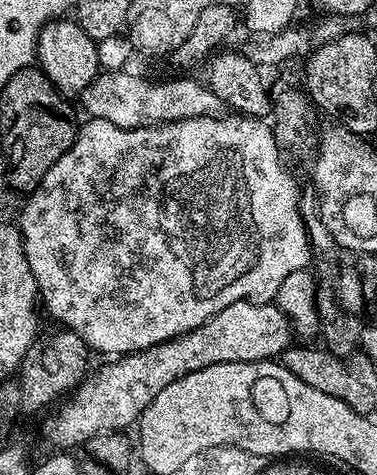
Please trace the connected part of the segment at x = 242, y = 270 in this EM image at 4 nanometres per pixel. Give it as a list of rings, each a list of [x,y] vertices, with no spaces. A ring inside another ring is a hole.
[[[222,115],[219,117],[196,117],[195,119],[185,119],[183,121],[169,121],[166,123],[158,123],[140,129],[124,129],[123,127],[115,127],[115,123],[107,123],[107,119],[89,119],[78,128],[75,143],[61,158],[51,167],[51,171],[47,171],[47,175],[43,175],[41,184],[24,198],[25,206],[21,209],[21,221],[19,220],[19,228],[21,230],[21,238],[25,244],[25,254],[27,255],[27,263],[31,267],[31,271],[35,275],[35,283],[39,290],[39,301],[45,309],[58,322],[58,326],[70,329],[75,335],[79,335],[79,339],[83,339],[83,343],[88,345],[94,354],[97,353],[113,353],[109,355],[124,355],[126,353],[136,353],[139,349],[150,349],[153,345],[158,345],[161,341],[169,341],[172,337],[180,337],[183,333],[190,333],[195,327],[199,327],[203,323],[207,323],[207,319],[214,317],[219,311],[223,311],[225,307],[231,307],[233,303],[240,301],[249,301],[253,305],[267,305],[276,298],[279,287],[283,287],[285,281],[290,280],[294,275],[300,274],[301,269],[308,263],[309,257],[311,261],[311,250],[309,247],[309,236],[305,230],[305,224],[301,218],[299,211],[299,203],[301,202],[301,193],[297,189],[297,181],[291,174],[285,170],[285,165],[281,162],[283,151],[277,146],[277,140],[273,138],[273,130],[264,120],[254,119],[252,117],[242,117],[240,115]]]

